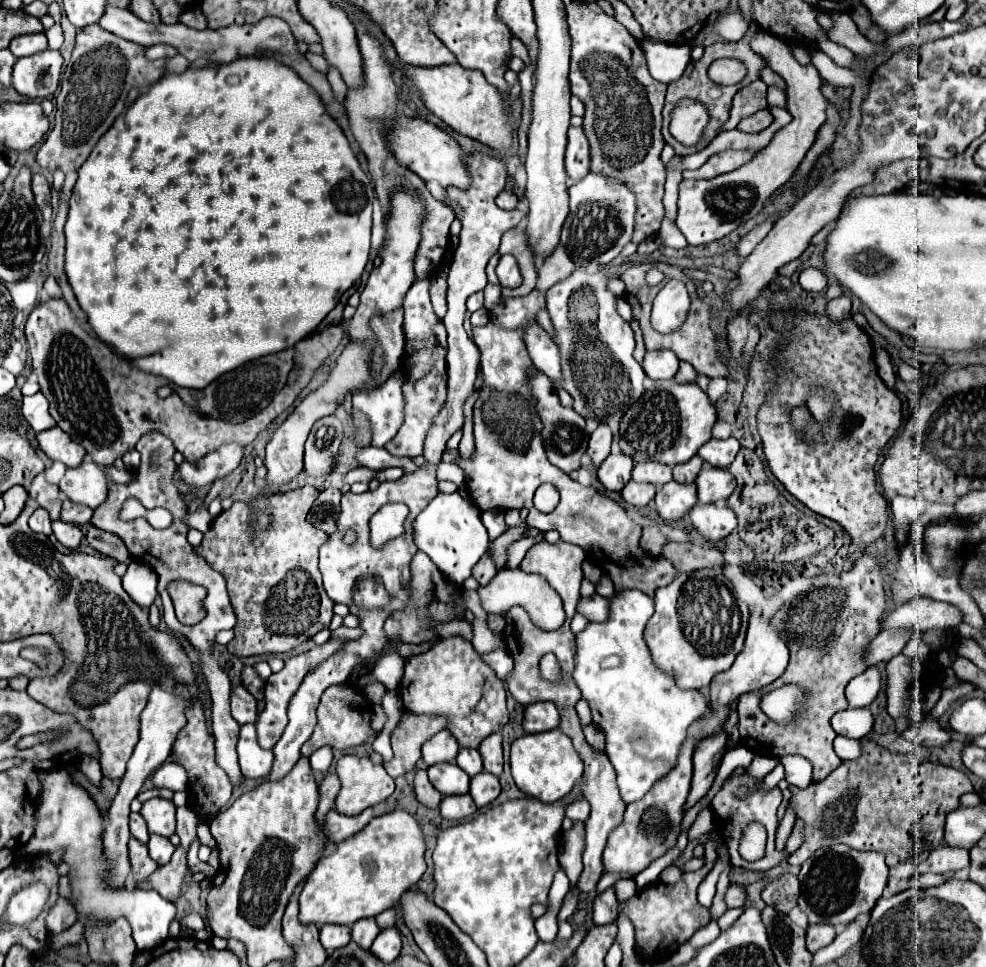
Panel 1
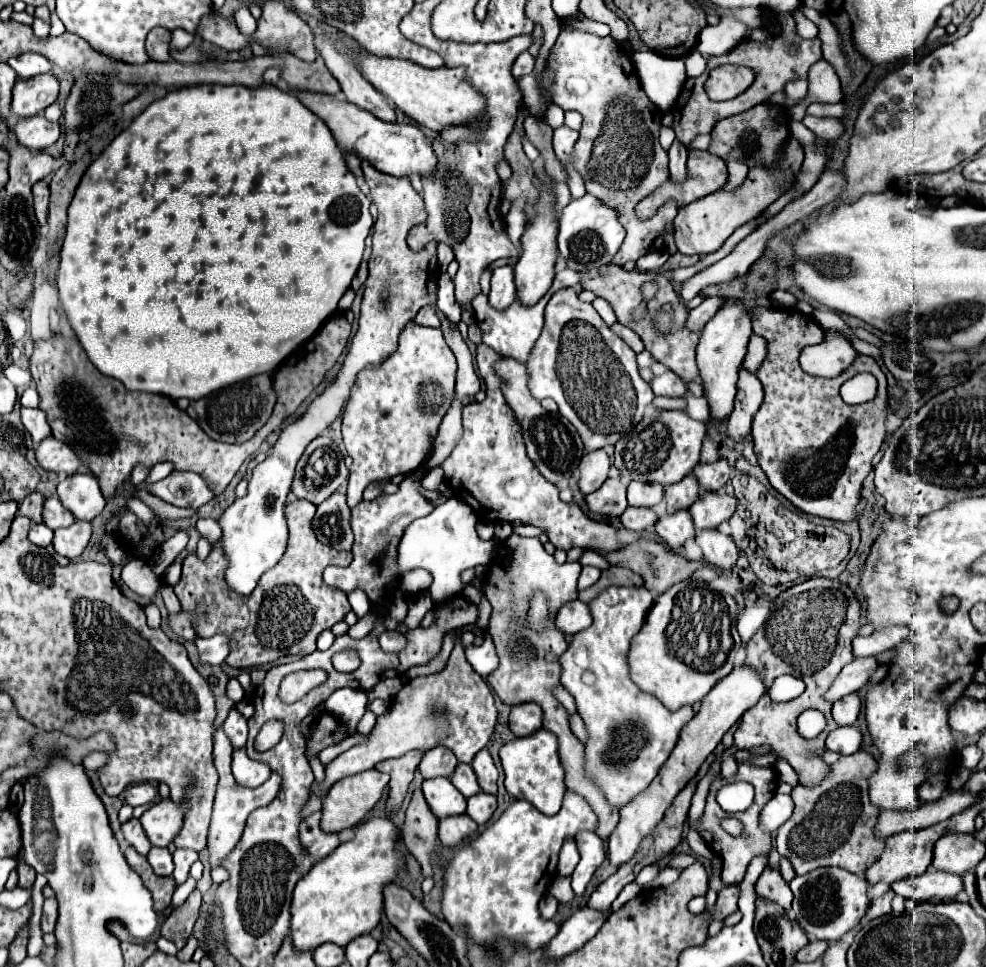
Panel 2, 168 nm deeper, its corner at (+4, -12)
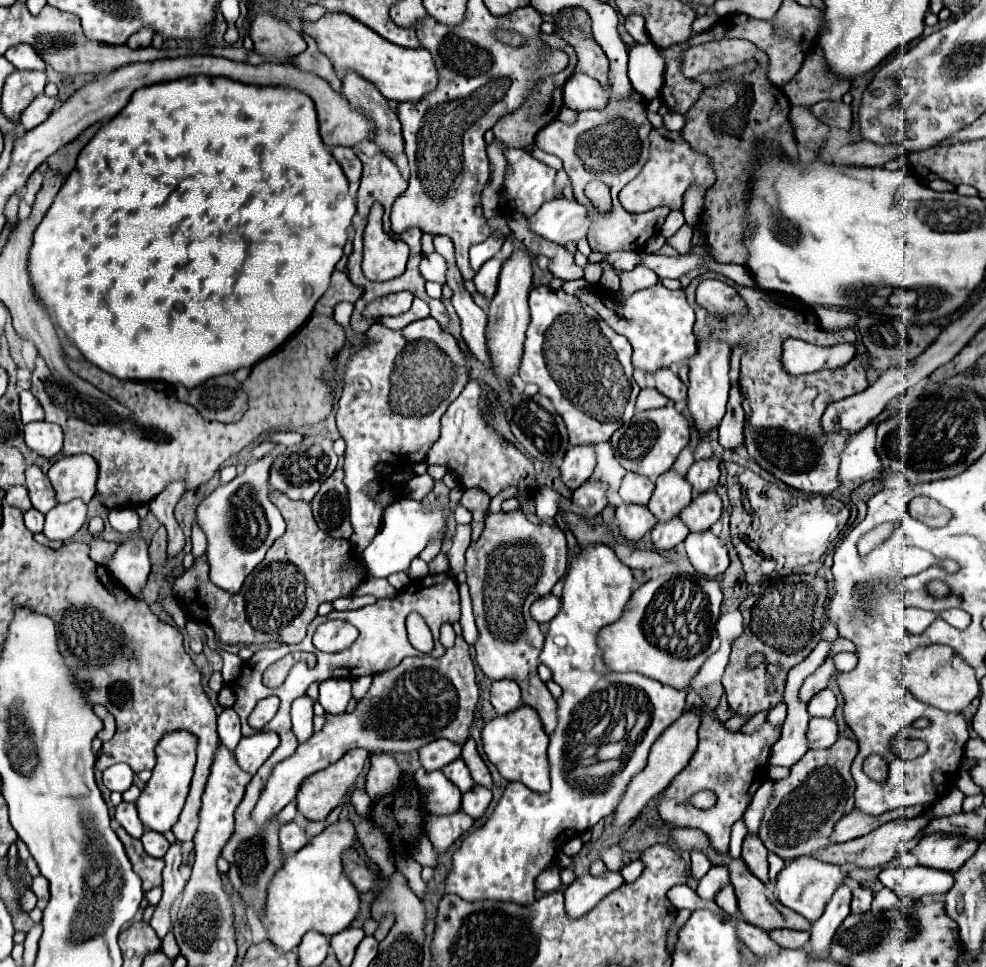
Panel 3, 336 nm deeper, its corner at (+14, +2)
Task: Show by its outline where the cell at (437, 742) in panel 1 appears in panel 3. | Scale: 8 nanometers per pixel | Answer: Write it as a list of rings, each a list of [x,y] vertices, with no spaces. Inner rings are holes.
[[[434,740],[420,748],[420,762],[426,770],[440,770],[460,758],[460,746],[450,740]]]

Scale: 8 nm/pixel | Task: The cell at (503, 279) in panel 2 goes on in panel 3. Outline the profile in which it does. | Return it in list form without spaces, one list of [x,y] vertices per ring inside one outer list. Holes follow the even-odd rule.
[[[488,260],[482,264],[482,268],[476,272],[474,276],[474,284],[478,288],[478,292],[482,292],[482,296],[486,296],[488,300],[496,294],[496,286],[498,286],[498,276],[500,276],[500,268],[502,268],[502,260]]]

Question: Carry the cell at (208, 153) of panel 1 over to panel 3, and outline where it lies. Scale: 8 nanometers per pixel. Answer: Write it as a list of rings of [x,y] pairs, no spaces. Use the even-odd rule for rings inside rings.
[[[190,76],[136,90],[126,108],[108,120],[82,148],[74,172],[70,172],[34,232],[28,274],[40,304],[54,312],[56,324],[88,362],[122,380],[164,380],[196,388],[218,374],[252,368],[308,320],[314,304],[330,284],[336,262],[342,258],[346,228],[354,214],[356,200],[348,194],[348,180],[340,164],[322,144],[316,110],[306,94],[292,88],[250,86],[220,76]]]

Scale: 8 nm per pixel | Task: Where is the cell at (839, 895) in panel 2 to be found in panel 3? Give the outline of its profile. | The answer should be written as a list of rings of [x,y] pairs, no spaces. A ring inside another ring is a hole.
[[[800,856],[798,860],[792,860],[790,864],[786,864],[784,870],[778,874],[778,882],[776,882],[778,884],[778,900],[786,908],[802,914],[806,920],[816,922],[822,916],[824,906],[828,904],[832,894],[844,880],[846,880],[846,874],[840,866],[814,860],[812,856]]]

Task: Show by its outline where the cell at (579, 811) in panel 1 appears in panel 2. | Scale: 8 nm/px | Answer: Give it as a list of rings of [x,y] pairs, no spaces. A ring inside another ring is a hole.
[[[578,832],[576,846],[580,852],[580,862],[572,874],[572,888],[574,888],[574,896],[580,898],[586,890],[586,884],[590,882],[594,870],[604,860],[604,842],[600,842],[600,838],[594,832]]]

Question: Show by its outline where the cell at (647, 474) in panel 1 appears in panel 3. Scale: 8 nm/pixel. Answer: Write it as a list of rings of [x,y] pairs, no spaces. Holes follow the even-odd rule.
[[[628,472],[622,480],[622,486],[620,486],[620,496],[626,504],[640,504],[640,506],[646,506],[650,496],[652,496],[652,490],[654,490],[654,484],[646,478],[646,476],[640,476],[640,474],[634,474],[634,472]]]

